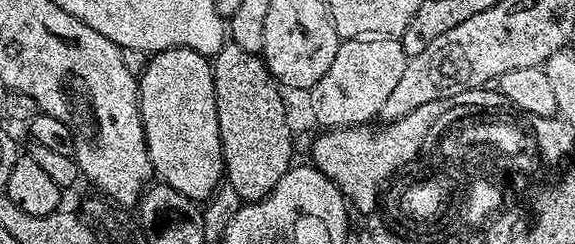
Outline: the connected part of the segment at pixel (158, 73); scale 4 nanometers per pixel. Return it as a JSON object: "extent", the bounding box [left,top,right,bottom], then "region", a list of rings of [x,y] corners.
{"extent":[138,49,226,202],"region":[[[193,49],[153,53],[138,84],[142,127],[153,174],[190,200],[207,202],[226,177],[209,58]]]}

